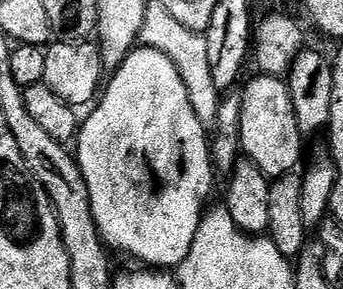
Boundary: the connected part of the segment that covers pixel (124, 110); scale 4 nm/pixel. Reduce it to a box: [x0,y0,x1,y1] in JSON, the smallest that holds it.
[75,45,215,268]

